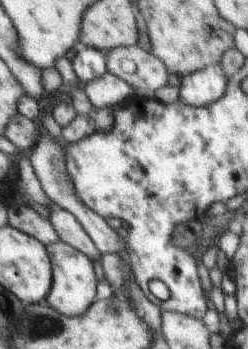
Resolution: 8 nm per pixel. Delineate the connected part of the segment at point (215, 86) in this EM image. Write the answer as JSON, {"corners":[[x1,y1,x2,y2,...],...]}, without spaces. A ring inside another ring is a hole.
{"corners":[[218,62,184,76,179,98,188,106,208,106,226,92,228,81,228,75,223,71,221,62]]}

